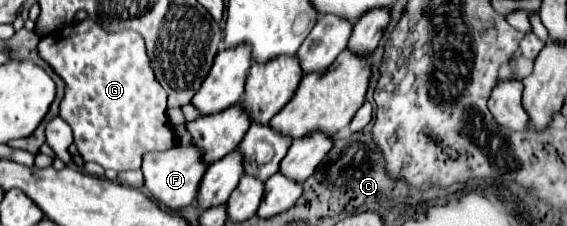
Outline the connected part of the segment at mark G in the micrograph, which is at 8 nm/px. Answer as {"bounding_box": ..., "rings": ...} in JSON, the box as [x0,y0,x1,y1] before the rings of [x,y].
{"bounding_box":[39,18,175,172],"rings":[[[85,18],[41,38],[39,54],[53,66],[53,70],[67,84],[59,116],[71,126],[75,146],[85,162],[95,162],[105,168],[113,168],[115,172],[139,170],[143,154],[161,152],[175,146],[173,128],[165,116],[167,94],[151,70],[141,34],[133,30],[107,32],[91,18]]]}

